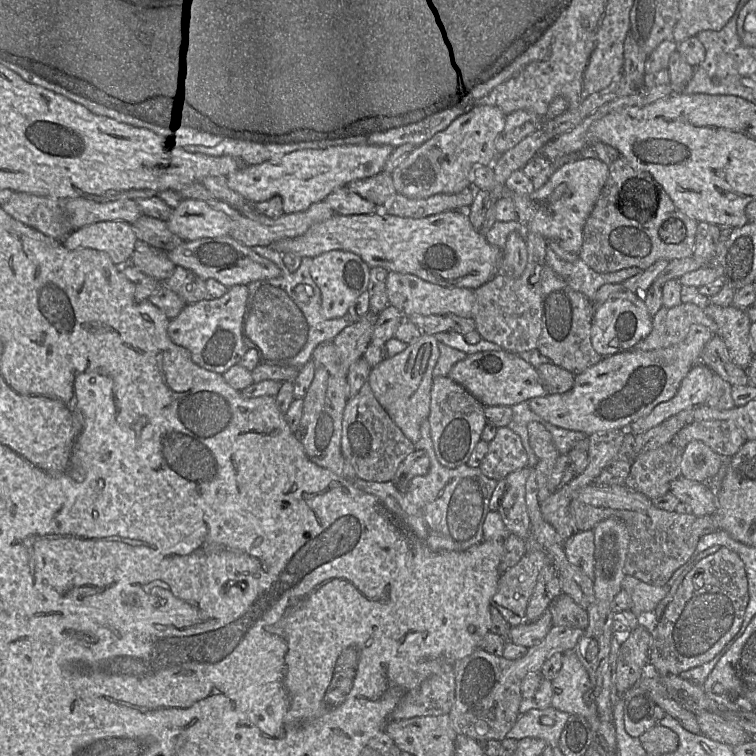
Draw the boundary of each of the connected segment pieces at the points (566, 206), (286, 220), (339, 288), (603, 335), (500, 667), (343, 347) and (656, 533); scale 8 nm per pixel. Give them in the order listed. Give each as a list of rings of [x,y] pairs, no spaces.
[[[587,158],[564,164],[551,175],[549,180],[530,195],[519,195],[508,191],[505,184],[495,180],[492,166],[479,166],[471,175],[471,186],[500,197],[510,197],[517,212],[517,221],[528,231],[541,235],[547,241],[556,240],[562,249],[579,255],[583,243],[583,229],[609,175],[609,167],[597,158]]]
[[[192,183],[177,192],[183,199],[200,199],[212,208],[224,212],[232,220],[231,236],[243,245],[253,248],[255,246],[268,246],[284,239],[290,239],[306,233],[314,225],[324,222],[335,215],[333,210],[324,202],[313,204],[309,209],[294,213],[283,214],[277,219],[259,215],[253,205],[249,208],[235,208],[225,201],[215,198],[202,183]]]
[[[343,250],[325,252],[312,260],[310,275],[321,292],[321,312],[326,319],[341,318],[367,290],[370,267],[356,254]]]
[[[628,290],[613,293],[596,309],[592,318],[591,343],[597,353],[606,357],[634,350],[635,346],[651,332],[653,318],[648,313],[642,295]]]
[[[553,626],[538,645],[528,649],[527,654],[517,660],[498,657],[477,649],[471,655],[454,664],[455,702],[449,713],[452,726],[457,735],[466,735],[476,741],[506,738],[520,716],[522,681],[528,674],[541,670],[545,661],[556,652],[574,651],[585,630]]]
[[[368,312],[359,321],[345,327],[333,340],[341,368],[348,373],[350,366],[364,356],[371,342],[378,316]]]
[[[592,484],[582,488],[573,497],[570,510],[578,531],[593,530],[599,522],[610,517],[622,520],[630,534],[628,552],[624,564],[625,575],[632,576],[653,586],[665,586],[674,572],[691,559],[700,539],[692,532],[692,525],[697,518],[693,514],[660,510],[652,504],[649,498],[628,488],[626,485],[597,487]]]

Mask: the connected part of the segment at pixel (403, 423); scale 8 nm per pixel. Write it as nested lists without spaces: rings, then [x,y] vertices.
[[[422,334],[416,342],[395,356],[385,358],[369,373],[368,382],[374,396],[413,444],[419,440],[420,426],[430,414],[433,369],[438,358],[438,341],[433,335]]]

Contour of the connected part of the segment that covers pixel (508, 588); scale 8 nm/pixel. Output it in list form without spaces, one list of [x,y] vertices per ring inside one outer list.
[[[529,549],[521,560],[500,576],[498,589],[492,597],[492,606],[496,608],[511,628],[526,622],[528,603],[533,595],[538,576],[548,562],[548,556],[542,549]]]

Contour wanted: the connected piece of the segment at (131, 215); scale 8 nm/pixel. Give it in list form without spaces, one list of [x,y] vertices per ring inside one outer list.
[[[27,192],[12,193],[1,208],[13,219],[42,234],[63,240],[71,232],[84,226],[102,221],[125,221],[133,224],[142,212],[135,200],[120,199],[109,202],[95,202],[85,198],[52,198]]]

